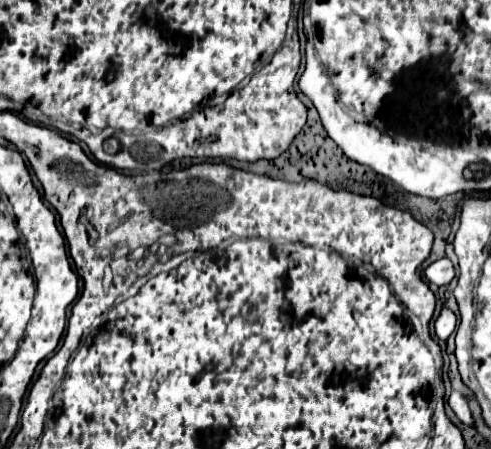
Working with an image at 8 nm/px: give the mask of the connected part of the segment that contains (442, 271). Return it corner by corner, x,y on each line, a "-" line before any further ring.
443,257
425,269
425,277
435,285
449,285
451,279
455,277
453,263
447,257

